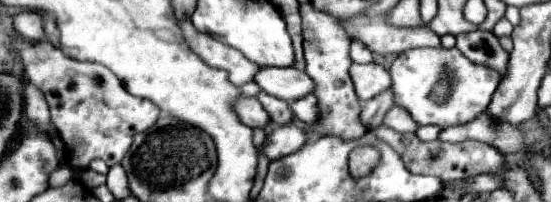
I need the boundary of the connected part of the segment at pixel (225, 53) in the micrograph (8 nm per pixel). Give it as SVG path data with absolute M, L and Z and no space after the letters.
M179 19L179 25L181 25L183 39L187 41L189 49L193 49L193 53L199 55L211 67L227 71L229 81L235 87L241 87L243 83L253 81L253 75L259 71L259 65L251 63L237 49L221 43L219 39L197 31L191 21L181 21Z

